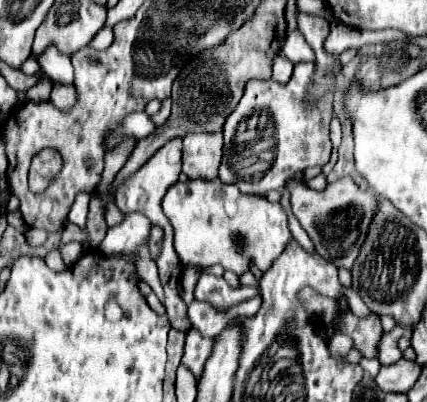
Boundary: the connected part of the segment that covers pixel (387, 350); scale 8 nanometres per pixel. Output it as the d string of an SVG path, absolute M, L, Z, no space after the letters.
M395 326L389 334L383 336L383 342L379 346L379 356L377 356L381 360L381 364L393 364L403 356L401 350L397 348L397 338L405 336L405 334L409 334L407 326Z

